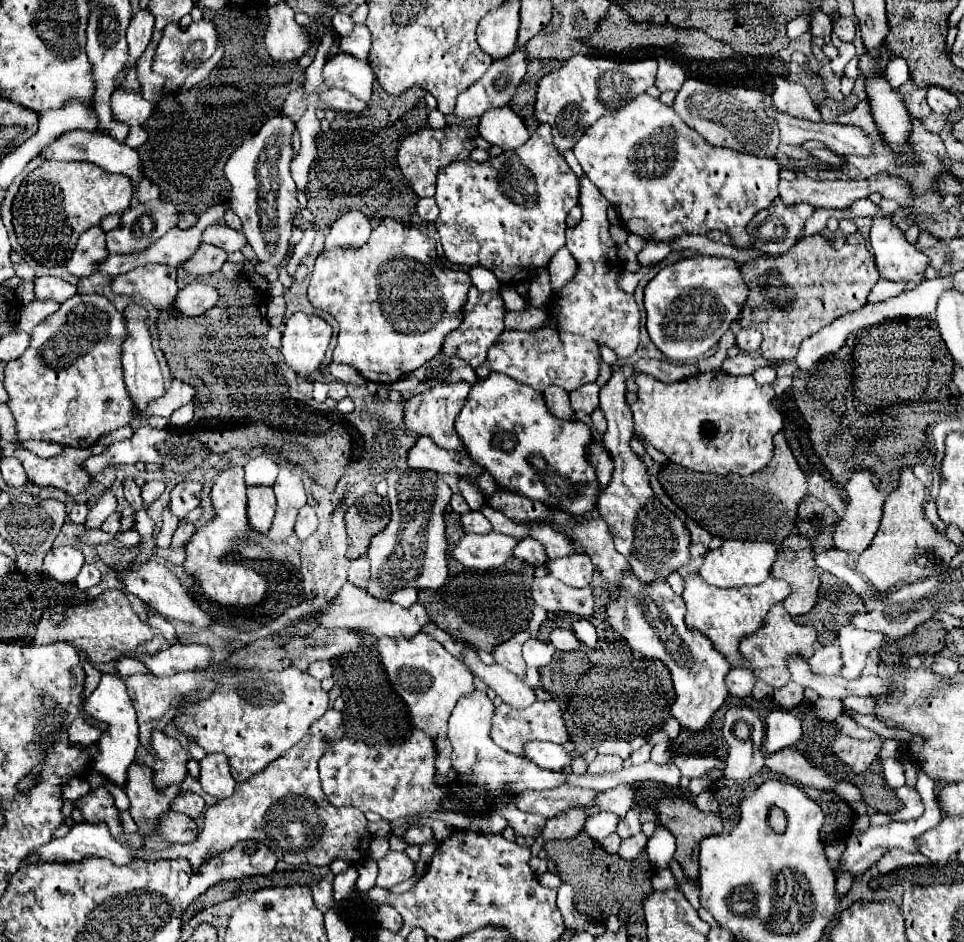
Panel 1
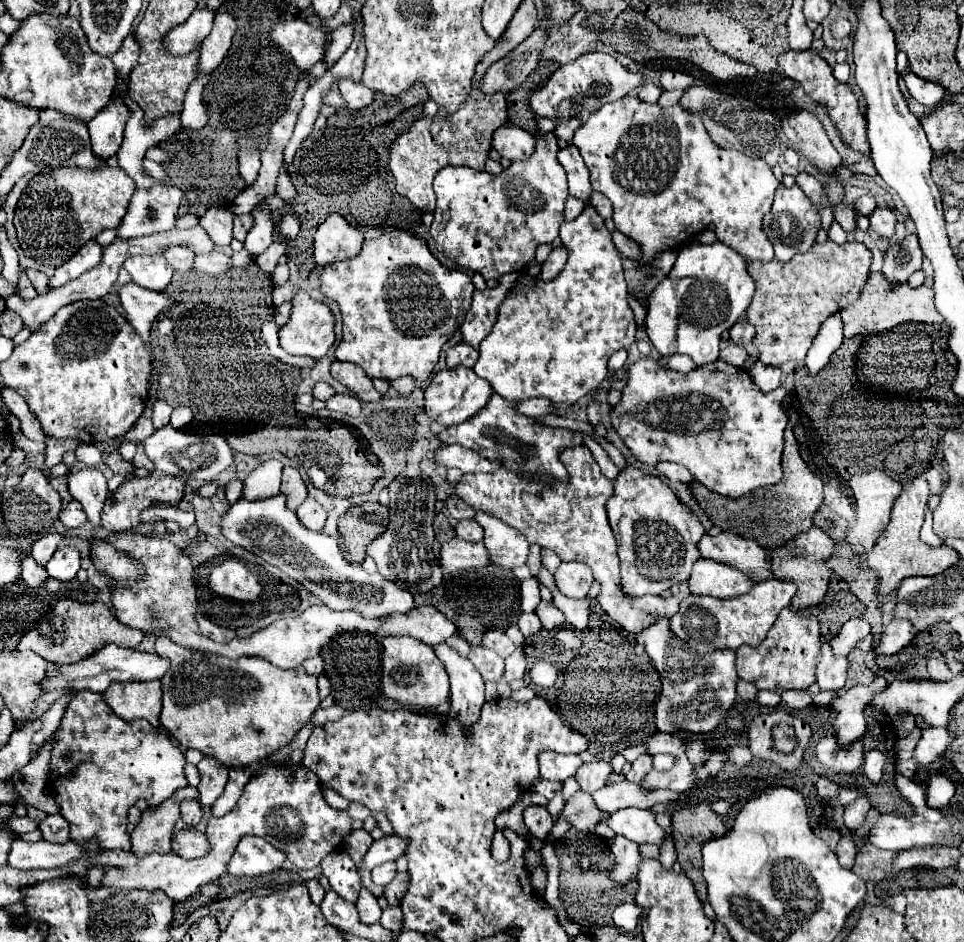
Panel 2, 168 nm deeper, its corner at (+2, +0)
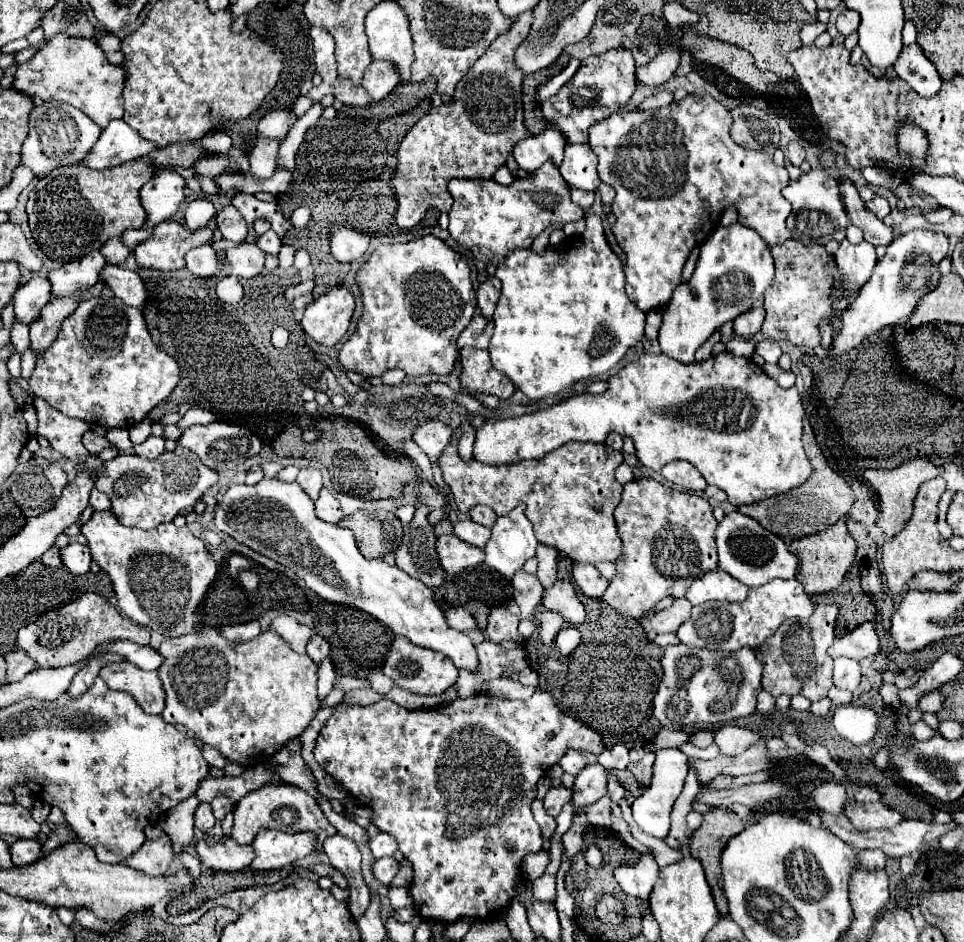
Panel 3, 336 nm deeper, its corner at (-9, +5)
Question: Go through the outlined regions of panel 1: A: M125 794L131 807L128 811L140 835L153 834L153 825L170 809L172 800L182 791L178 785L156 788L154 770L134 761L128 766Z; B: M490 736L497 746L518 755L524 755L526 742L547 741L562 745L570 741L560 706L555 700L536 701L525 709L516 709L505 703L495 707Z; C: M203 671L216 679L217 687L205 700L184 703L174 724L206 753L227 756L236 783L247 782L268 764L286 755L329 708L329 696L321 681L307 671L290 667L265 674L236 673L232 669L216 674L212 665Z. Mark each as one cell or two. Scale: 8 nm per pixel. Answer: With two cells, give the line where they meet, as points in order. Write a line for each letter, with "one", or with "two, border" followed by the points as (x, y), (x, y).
A: one
B: one
C: one

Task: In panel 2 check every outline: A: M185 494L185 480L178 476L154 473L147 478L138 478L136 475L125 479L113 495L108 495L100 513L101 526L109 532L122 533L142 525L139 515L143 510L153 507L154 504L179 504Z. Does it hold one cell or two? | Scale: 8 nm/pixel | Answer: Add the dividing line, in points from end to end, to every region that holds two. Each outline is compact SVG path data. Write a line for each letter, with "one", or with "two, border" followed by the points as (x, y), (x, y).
A: one

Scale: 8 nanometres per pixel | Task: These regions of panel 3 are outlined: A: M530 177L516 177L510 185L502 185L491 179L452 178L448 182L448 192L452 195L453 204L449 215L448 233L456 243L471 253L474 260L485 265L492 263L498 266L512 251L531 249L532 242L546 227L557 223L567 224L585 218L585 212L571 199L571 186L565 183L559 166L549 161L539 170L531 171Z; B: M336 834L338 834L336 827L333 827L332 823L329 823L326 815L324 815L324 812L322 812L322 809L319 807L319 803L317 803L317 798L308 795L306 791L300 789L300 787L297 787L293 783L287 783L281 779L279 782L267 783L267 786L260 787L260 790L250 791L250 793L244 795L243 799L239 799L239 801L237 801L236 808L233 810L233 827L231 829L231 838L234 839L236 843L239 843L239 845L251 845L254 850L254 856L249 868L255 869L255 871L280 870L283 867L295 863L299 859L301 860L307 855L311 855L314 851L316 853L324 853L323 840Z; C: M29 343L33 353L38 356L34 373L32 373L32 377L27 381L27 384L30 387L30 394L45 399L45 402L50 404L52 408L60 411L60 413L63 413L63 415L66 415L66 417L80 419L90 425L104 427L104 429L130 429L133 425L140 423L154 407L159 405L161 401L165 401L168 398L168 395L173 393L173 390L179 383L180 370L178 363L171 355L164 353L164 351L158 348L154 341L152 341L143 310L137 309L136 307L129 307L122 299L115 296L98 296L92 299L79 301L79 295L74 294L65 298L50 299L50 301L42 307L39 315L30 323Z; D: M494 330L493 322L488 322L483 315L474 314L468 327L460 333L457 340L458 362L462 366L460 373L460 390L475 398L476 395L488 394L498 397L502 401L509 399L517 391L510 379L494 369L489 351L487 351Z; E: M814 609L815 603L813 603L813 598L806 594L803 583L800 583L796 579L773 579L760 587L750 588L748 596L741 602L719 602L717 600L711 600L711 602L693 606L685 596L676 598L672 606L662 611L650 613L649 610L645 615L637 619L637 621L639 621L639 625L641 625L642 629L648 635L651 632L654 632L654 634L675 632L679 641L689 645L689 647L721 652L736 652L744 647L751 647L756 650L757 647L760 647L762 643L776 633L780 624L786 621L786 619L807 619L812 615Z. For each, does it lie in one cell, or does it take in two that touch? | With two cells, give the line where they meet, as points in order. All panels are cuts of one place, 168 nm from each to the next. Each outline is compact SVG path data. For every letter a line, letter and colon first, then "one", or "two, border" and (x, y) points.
A: one
B: two, border (251, 844), (251, 840), (261, 829), (290, 833), (308, 831), (316, 836), (315, 850)
C: two, border (79, 301), (74, 310), (59, 326), (54, 340), (38, 357)
D: two, border (459, 350), (465, 346), (486, 350)
E: two, border (693, 606), (688, 617), (674, 631)

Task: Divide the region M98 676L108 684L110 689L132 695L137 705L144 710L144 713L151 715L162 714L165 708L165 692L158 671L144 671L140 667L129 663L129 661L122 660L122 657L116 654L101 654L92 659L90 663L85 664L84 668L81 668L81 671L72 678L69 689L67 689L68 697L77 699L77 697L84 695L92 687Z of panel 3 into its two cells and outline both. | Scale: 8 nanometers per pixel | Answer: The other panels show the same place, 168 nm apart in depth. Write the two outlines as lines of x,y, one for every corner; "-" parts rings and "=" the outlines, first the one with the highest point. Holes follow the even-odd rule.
101,654
92,659
90,663
85,664
84,668
81,668
81,671
72,678
69,689
67,689
68,697
77,699
77,697
84,695
84,693
92,687
94,680
96,680
96,677
99,676
102,667
107,665
108,661
120,662
122,661
122,657
116,654
=
129,661
107,662
99,676
110,689
132,695
144,713
162,714
165,692
158,671
144,671

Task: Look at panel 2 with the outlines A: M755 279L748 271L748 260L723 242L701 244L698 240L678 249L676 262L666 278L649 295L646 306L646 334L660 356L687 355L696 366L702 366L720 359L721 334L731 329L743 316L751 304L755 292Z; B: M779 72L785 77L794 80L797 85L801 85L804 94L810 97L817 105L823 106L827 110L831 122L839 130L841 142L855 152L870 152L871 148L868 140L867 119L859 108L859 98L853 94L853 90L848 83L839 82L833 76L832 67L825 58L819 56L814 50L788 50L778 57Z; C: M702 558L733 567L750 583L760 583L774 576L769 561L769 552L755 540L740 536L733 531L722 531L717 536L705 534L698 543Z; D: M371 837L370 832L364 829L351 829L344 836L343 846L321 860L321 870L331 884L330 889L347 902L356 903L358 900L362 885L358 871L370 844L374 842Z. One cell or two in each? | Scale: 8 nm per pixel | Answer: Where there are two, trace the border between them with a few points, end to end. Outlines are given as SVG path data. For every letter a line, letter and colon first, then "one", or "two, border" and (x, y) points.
A: one
B: one
C: one
D: two, border (343, 846), (350, 859), (357, 871)

